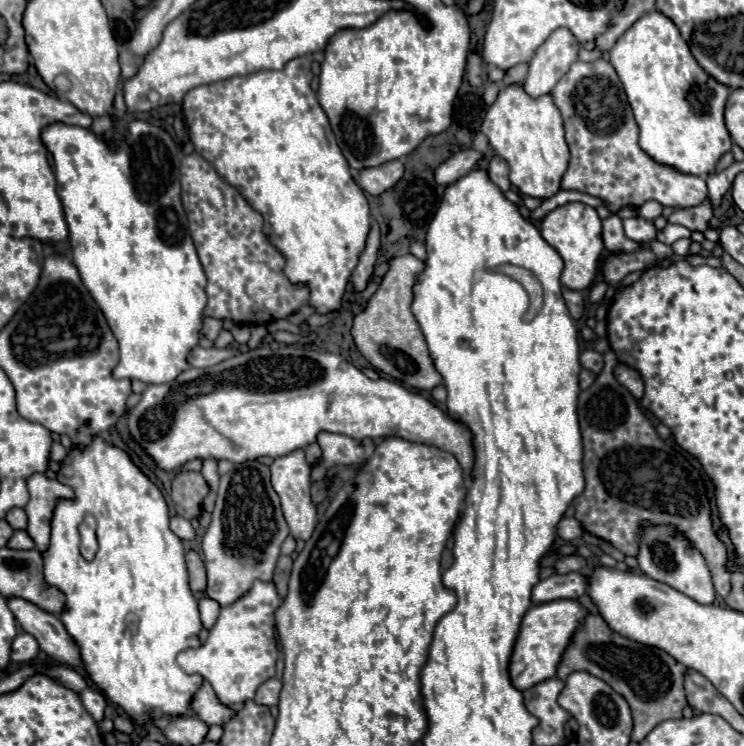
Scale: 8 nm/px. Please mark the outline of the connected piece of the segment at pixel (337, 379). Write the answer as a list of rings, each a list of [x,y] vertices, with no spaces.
[[[260,345],[214,367],[190,367],[188,371],[180,373],[174,383],[148,385],[142,393],[140,403],[128,415],[128,431],[132,439],[146,451],[146,455],[150,455],[164,471],[178,471],[184,463],[192,459],[226,459],[232,463],[244,463],[260,457],[276,459],[296,449],[304,449],[310,443],[316,443],[316,437],[322,431],[342,433],[358,441],[366,437],[400,437],[414,443],[434,445],[442,451],[452,453],[466,473],[470,473],[474,461],[472,435],[468,435],[468,429],[462,423],[452,421],[440,407],[436,407],[420,393],[412,393],[394,381],[372,381],[336,353],[292,345],[282,345],[280,349]]]

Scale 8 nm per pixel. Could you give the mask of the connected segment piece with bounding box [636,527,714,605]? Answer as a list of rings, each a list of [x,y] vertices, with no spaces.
[[[646,527],[646,533],[640,541],[640,553],[638,553],[638,565],[642,573],[648,577],[666,583],[674,587],[676,591],[688,595],[690,599],[698,601],[700,605],[712,605],[714,603],[714,585],[710,579],[710,571],[704,563],[704,557],[682,537],[672,537],[672,527]]]

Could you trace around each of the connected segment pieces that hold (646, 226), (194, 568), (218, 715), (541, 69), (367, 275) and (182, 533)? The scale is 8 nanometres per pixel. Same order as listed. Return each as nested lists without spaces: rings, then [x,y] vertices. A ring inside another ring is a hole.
[[[638,215],[636,217],[630,217],[630,219],[622,219],[624,223],[624,233],[628,239],[632,241],[652,241],[654,239],[654,223],[648,223],[646,219],[640,219]]]
[[[196,551],[186,553],[186,565],[188,565],[188,579],[190,579],[190,589],[204,591],[206,589],[206,567],[202,557]]]
[[[204,683],[200,687],[200,691],[196,693],[196,697],[192,701],[192,709],[208,725],[224,725],[226,721],[230,721],[236,715],[236,711],[232,707],[224,705],[218,699],[218,695],[212,691],[212,687],[208,683]]]
[[[556,29],[530,61],[526,81],[522,83],[524,91],[534,99],[550,95],[576,61],[580,47],[568,29]]]
[[[372,223],[372,231],[368,235],[366,249],[360,255],[360,263],[352,273],[352,289],[354,289],[354,293],[362,293],[368,287],[370,279],[372,279],[374,263],[376,263],[376,255],[378,255],[378,245],[380,245],[380,231],[378,231],[378,225]]]
[[[176,515],[170,519],[170,529],[180,537],[180,539],[194,539],[194,529],[188,519]]]

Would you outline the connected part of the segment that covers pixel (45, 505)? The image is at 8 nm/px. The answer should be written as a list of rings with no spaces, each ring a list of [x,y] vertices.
[[[32,475],[28,479],[28,491],[30,491],[30,501],[24,507],[28,515],[28,535],[34,539],[36,549],[44,553],[48,549],[50,541],[50,521],[56,509],[56,503],[60,499],[74,499],[72,487],[48,479],[46,475]]]

